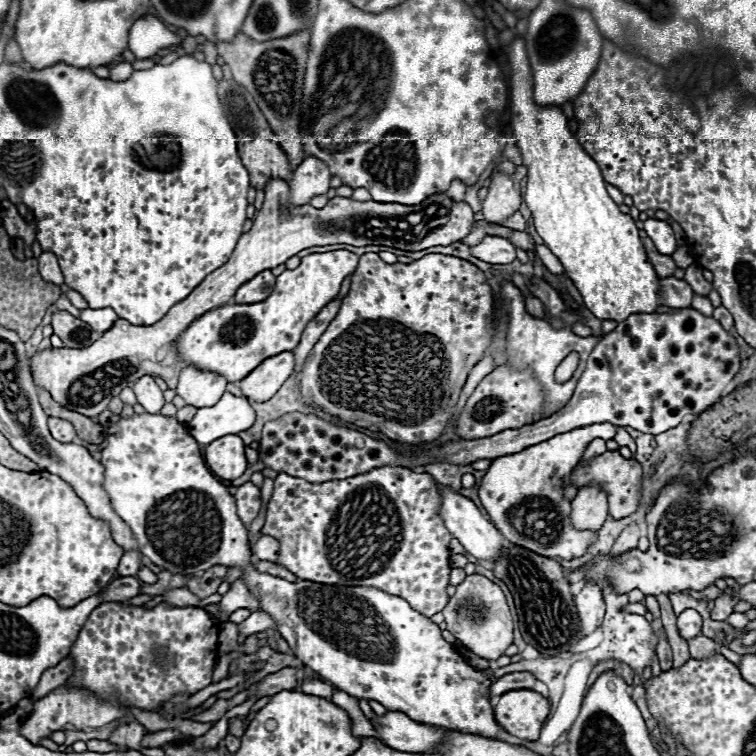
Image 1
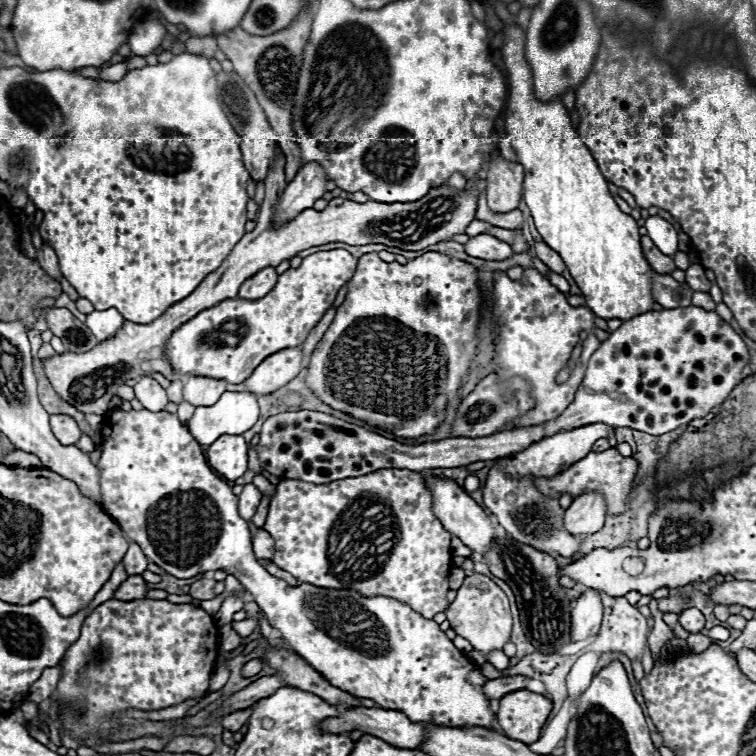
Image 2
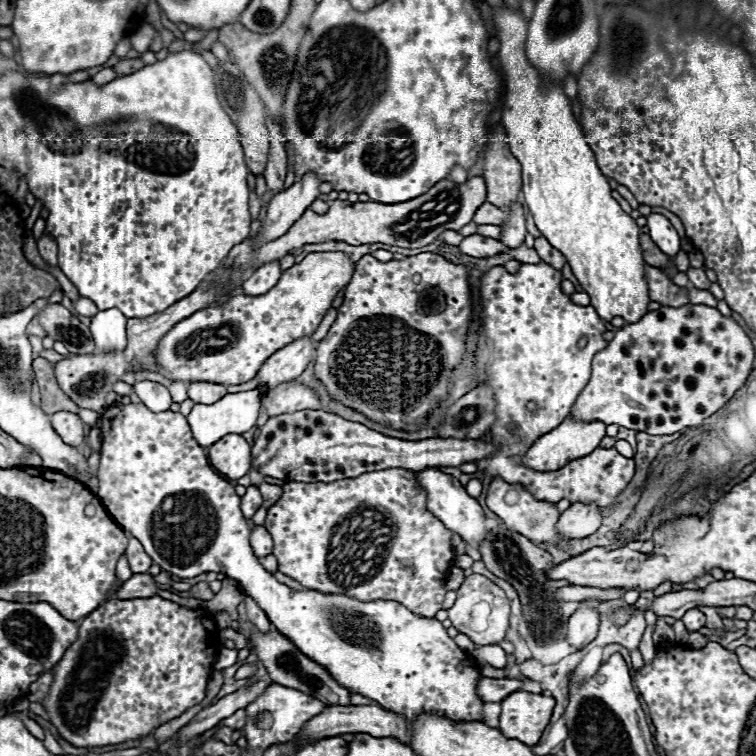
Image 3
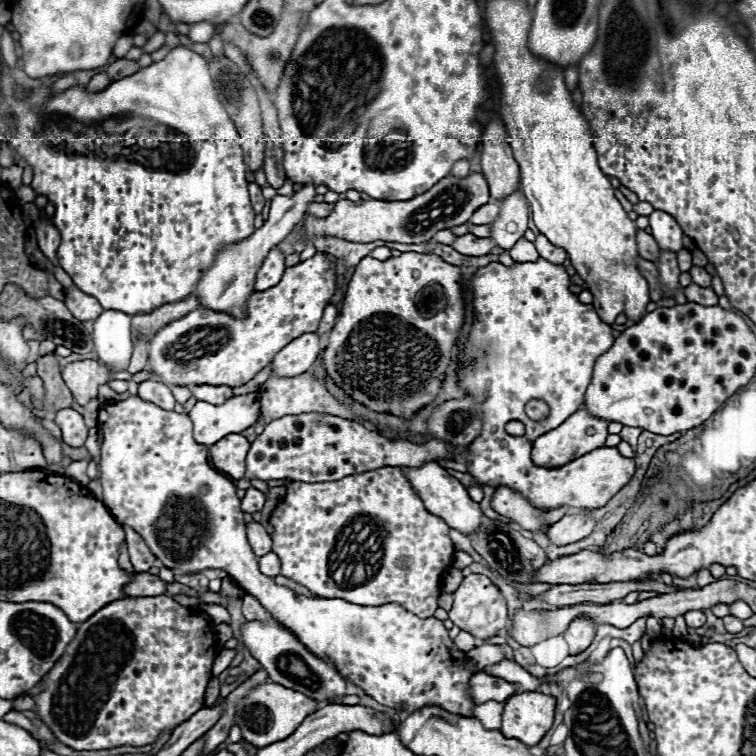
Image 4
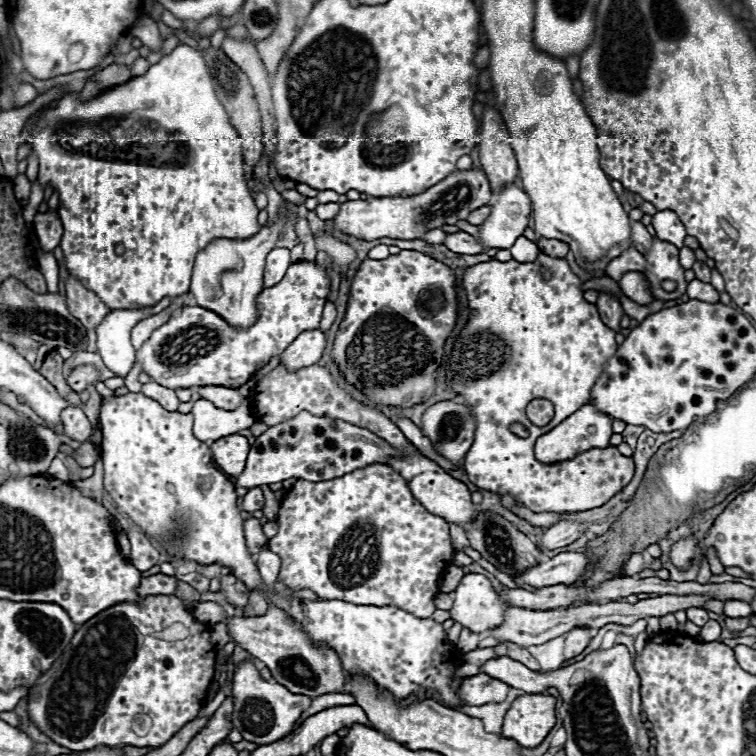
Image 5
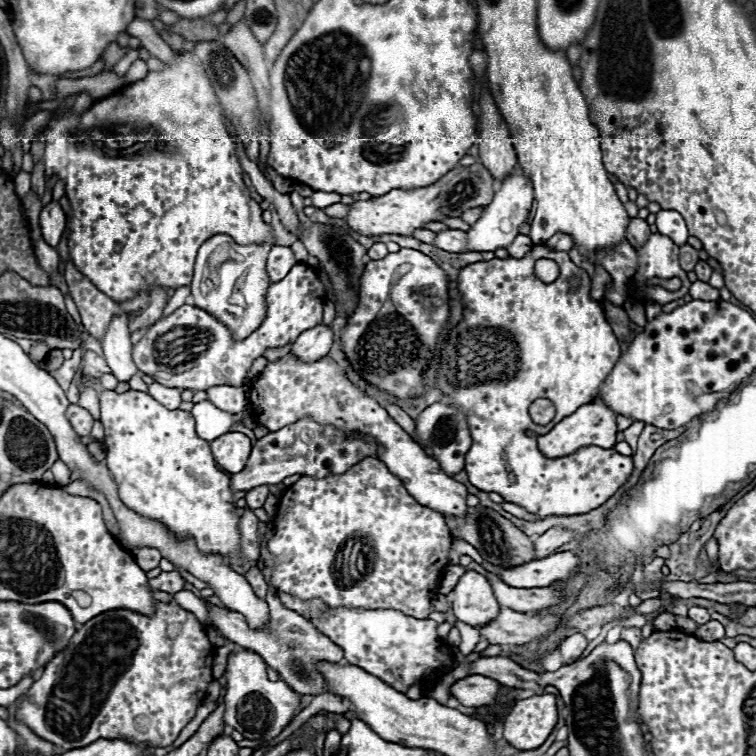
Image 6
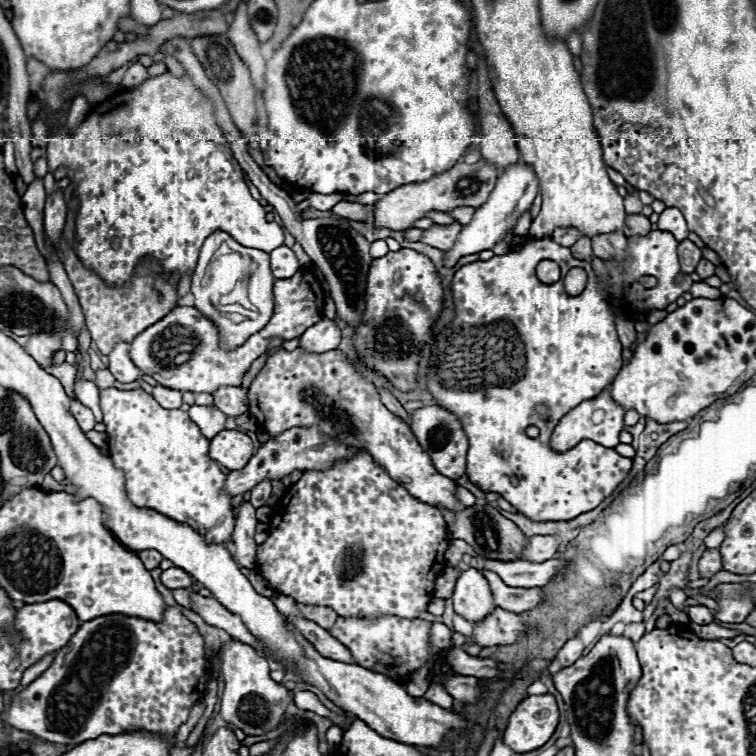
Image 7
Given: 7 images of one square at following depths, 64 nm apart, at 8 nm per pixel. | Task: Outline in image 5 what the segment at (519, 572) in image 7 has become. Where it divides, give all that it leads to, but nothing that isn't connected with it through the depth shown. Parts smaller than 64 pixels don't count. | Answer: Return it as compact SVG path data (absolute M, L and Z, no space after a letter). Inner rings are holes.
M560 552L554 558L534 564L532 568L528 568L528 572L512 576L512 580L516 584L528 584L534 588L544 588L552 584L572 584L582 576L586 566L588 558L582 552Z

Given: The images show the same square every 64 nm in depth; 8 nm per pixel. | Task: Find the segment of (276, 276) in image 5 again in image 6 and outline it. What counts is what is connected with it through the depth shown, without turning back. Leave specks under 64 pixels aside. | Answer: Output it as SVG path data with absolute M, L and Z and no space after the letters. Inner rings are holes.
M272 246L270 256L268 256L268 264L266 264L270 282L282 280L296 264L298 264L298 260L294 258L294 252L288 246Z

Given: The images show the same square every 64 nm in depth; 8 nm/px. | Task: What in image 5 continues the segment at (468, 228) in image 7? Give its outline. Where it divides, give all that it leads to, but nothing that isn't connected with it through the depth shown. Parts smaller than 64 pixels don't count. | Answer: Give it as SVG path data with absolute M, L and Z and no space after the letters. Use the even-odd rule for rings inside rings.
M508 184L498 192L492 212L484 224L478 226L478 234L474 238L480 240L484 248L508 250L528 226L530 210L530 196L524 192L524 188Z

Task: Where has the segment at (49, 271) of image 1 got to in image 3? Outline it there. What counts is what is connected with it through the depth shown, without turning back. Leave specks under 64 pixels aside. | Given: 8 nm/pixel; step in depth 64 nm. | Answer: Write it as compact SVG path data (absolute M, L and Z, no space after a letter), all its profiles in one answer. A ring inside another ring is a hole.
M42 234L40 240L38 240L38 250L40 250L40 256L42 256L50 266L56 266L58 244L56 244L54 236L50 236L50 234Z

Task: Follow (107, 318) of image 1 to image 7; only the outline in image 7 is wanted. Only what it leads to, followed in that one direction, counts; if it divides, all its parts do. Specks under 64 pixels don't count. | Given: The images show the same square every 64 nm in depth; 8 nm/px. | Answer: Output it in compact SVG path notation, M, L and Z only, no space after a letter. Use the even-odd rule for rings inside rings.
M118 342L114 346L114 350L108 354L110 358L110 366L108 370L114 374L116 380L128 384L128 382L136 382L140 378L140 370L132 364L130 356L128 356L130 344L128 342Z

